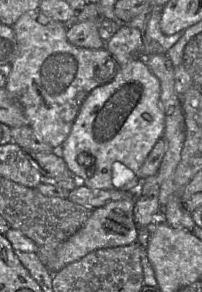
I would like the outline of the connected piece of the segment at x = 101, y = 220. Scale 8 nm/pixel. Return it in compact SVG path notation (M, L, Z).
M123 199L93 209L85 224L58 247L51 272L56 273L95 250L137 243L140 228L134 219L134 202L133 199Z

